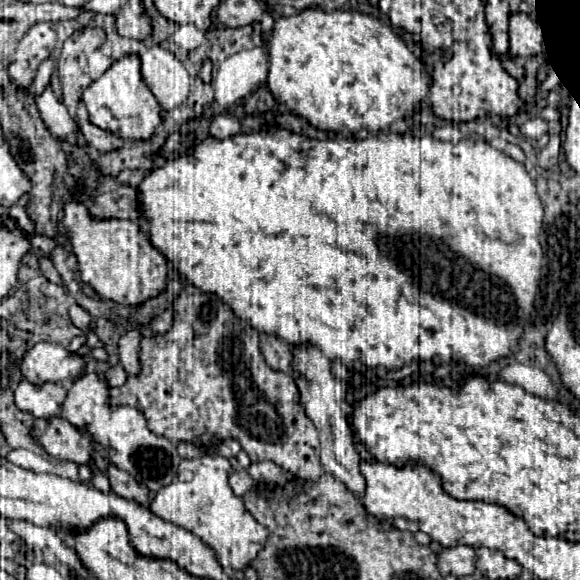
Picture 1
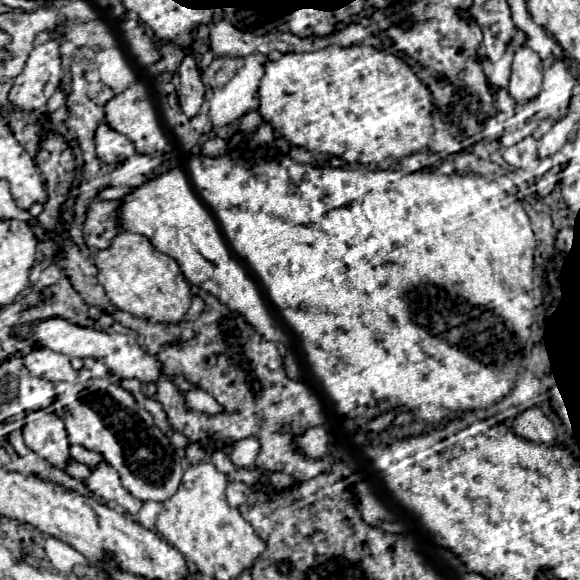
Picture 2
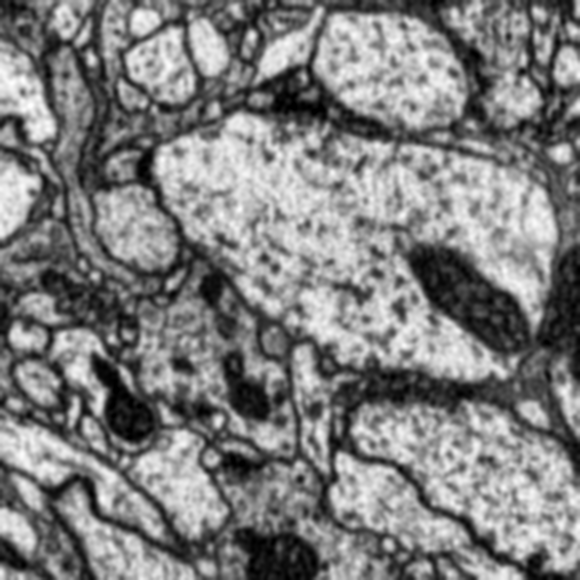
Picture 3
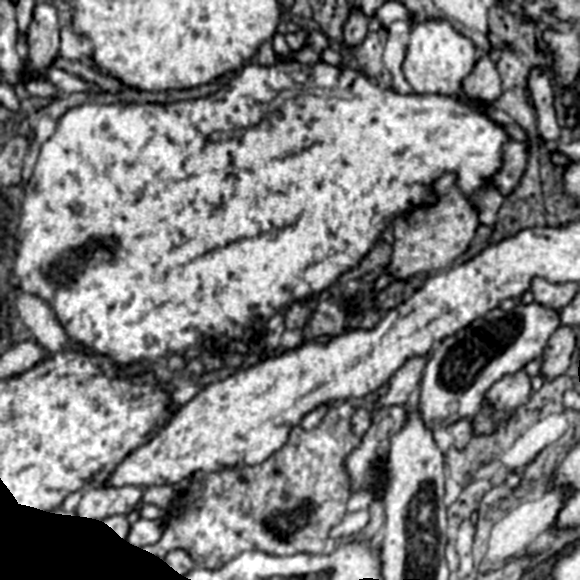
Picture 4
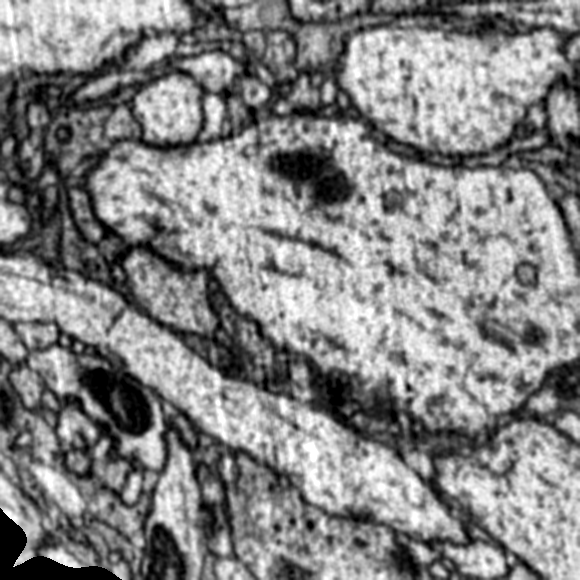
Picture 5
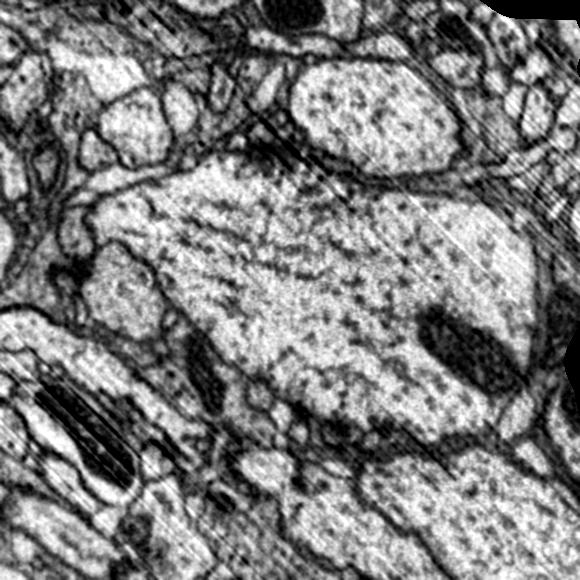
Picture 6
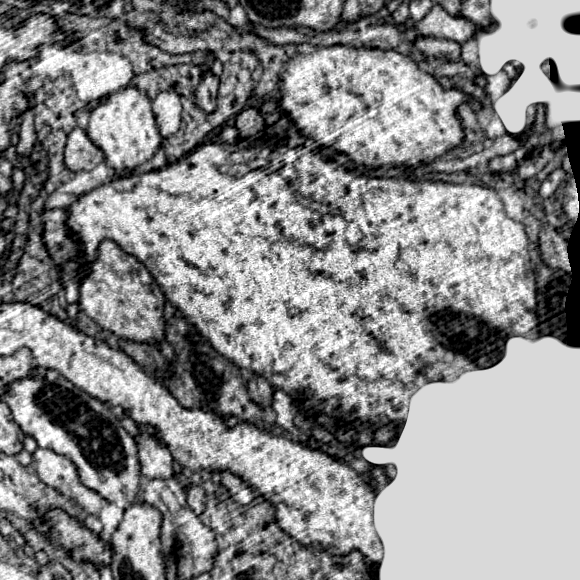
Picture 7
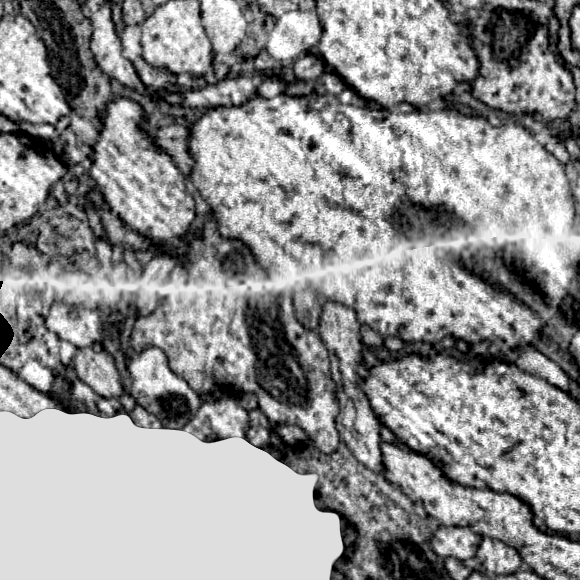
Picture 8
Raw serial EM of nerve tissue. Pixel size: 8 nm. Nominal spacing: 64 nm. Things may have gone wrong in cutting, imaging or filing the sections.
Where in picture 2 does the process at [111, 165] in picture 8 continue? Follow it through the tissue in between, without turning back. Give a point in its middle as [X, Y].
[146, 283]

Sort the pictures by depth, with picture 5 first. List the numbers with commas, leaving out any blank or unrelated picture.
5, 4, 7, 6, 2, 3, 1, 8

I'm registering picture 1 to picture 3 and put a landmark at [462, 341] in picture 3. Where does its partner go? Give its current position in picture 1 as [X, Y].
[464, 328]

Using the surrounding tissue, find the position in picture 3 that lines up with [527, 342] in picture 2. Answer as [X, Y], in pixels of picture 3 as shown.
[539, 335]

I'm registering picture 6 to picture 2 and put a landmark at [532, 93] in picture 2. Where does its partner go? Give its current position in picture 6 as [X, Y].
[543, 124]

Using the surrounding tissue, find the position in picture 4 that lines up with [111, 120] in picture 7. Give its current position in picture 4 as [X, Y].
[454, 46]

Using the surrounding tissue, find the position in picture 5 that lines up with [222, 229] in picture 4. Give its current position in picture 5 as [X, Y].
[376, 285]

